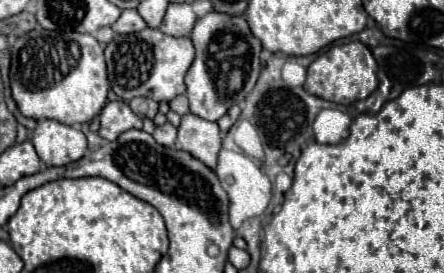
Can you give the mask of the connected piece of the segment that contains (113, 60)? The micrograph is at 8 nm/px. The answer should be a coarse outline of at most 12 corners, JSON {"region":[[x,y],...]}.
{"region":[[116,34],[104,54],[124,102],[186,92],[188,36]]}

